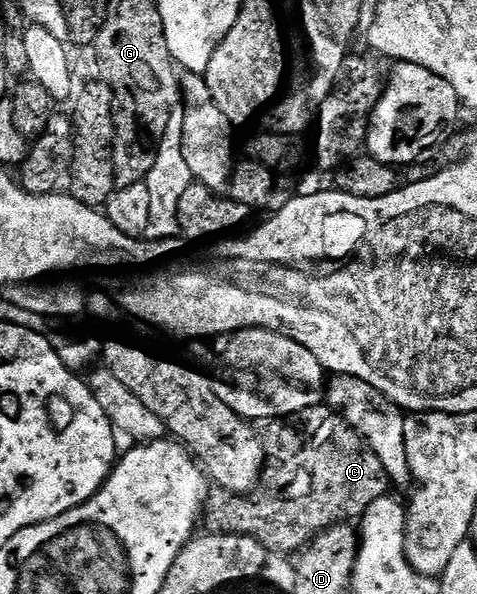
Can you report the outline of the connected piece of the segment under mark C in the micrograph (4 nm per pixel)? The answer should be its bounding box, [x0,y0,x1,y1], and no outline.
[202,418,389,555]

